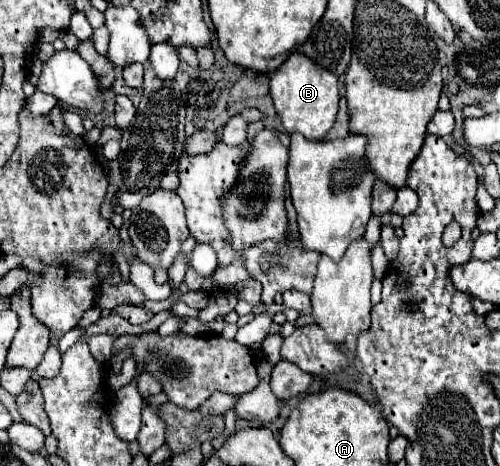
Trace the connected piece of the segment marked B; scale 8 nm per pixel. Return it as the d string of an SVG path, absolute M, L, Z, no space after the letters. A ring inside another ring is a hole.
M292 53L272 75L270 95L274 99L276 113L288 135L302 133L306 139L324 139L332 129L338 113L338 79L332 71L318 67L302 53Z

